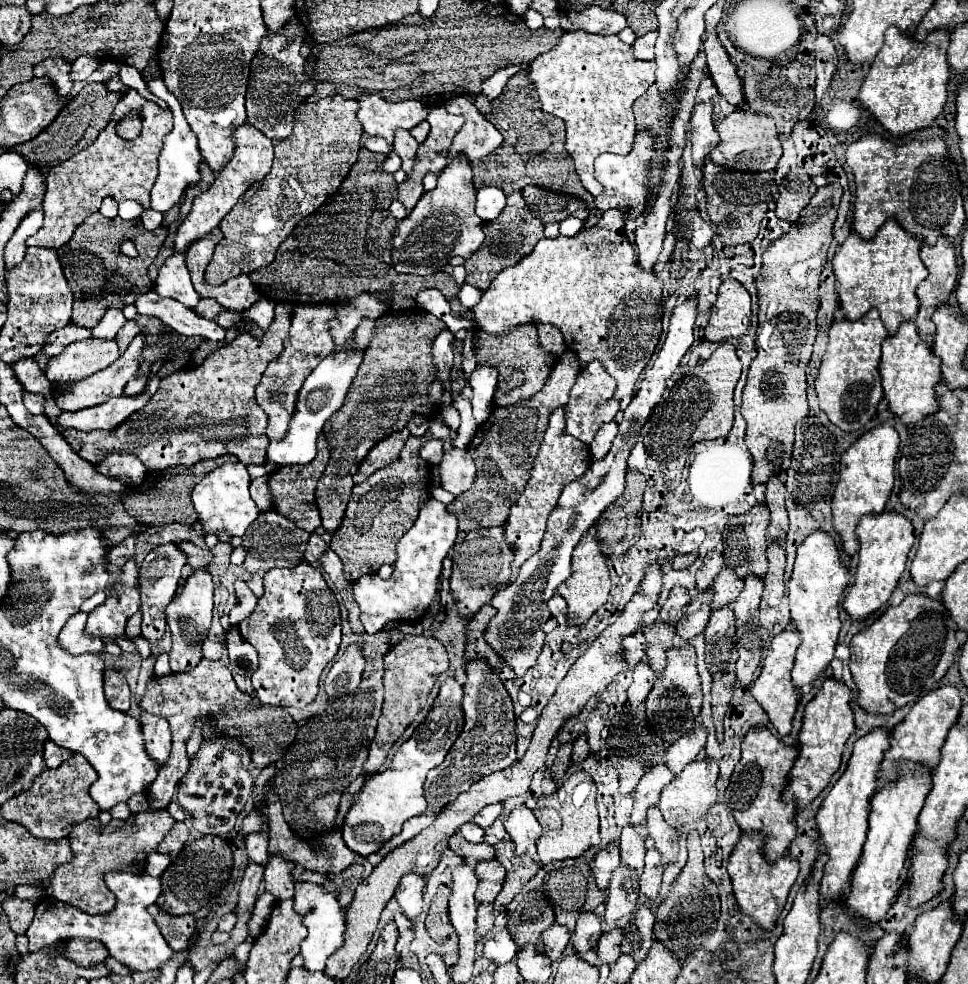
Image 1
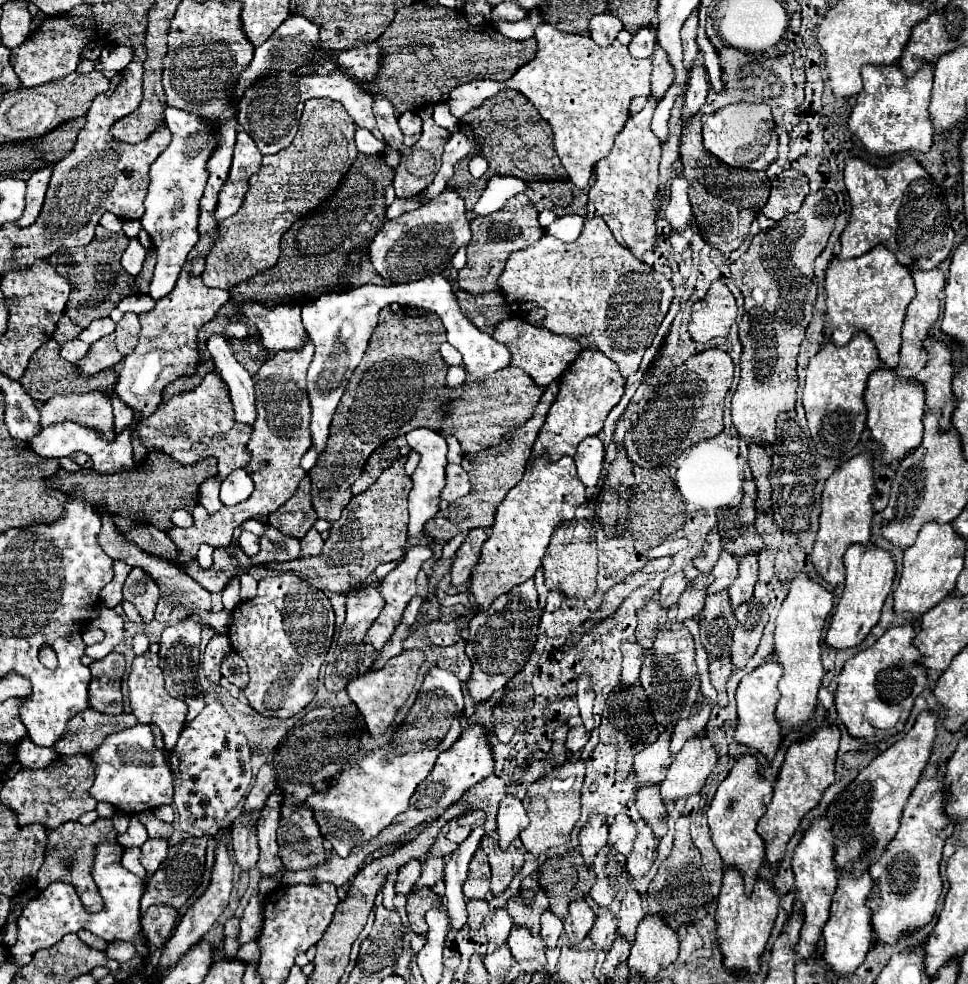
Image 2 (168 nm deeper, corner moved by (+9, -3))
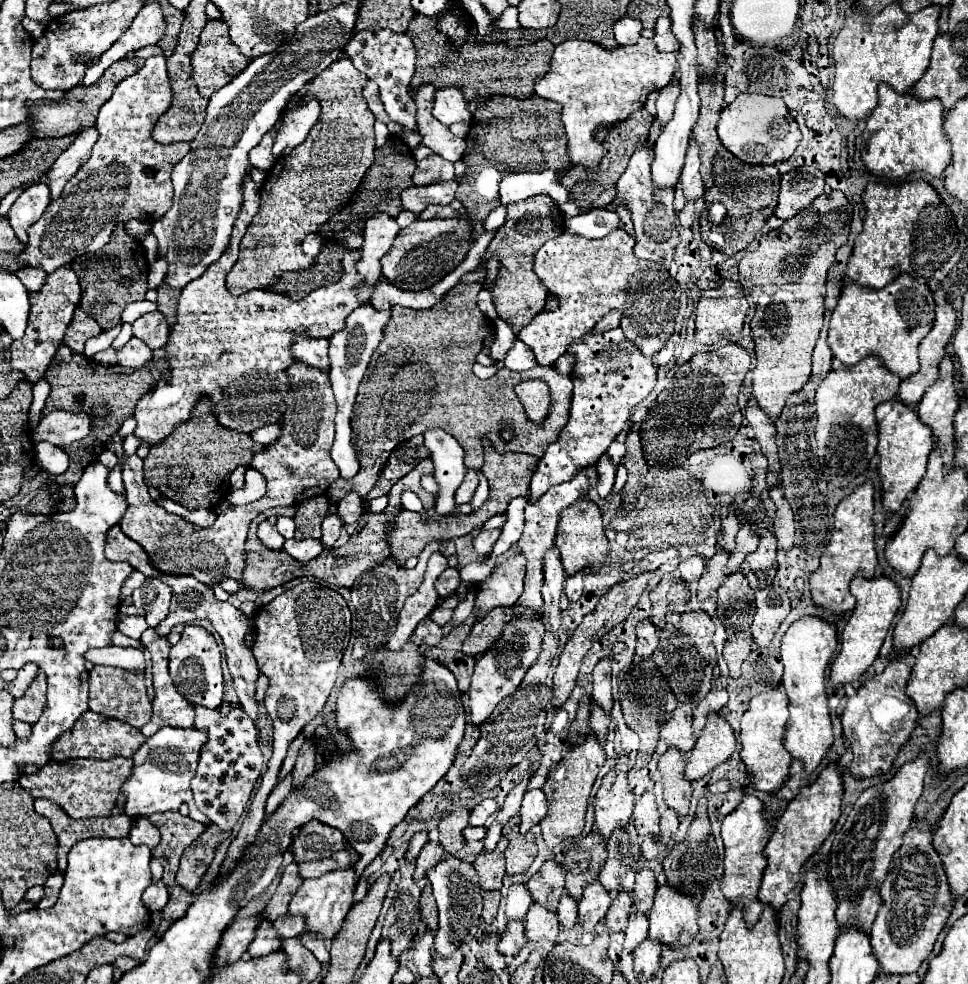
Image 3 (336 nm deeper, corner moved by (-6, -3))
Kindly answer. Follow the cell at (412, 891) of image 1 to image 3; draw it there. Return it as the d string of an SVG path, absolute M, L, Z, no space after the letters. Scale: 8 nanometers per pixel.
M428 841L428 843L422 847L422 851L420 851L418 859L416 859L414 879L418 881L418 879L426 877L426 871L428 871L430 867L434 867L442 857L444 857L444 849L440 847L440 843L436 843L436 841Z

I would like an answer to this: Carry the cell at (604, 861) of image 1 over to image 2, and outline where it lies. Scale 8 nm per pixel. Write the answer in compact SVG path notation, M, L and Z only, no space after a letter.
M591 815L587 825L579 833L579 851L585 859L585 865L593 869L593 859L607 845L607 819L603 815Z

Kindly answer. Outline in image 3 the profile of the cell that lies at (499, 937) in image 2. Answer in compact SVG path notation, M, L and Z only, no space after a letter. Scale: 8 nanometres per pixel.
M526 883L512 885L508 889L508 901L506 901L508 919L524 919L530 905L532 905L532 895L530 895Z

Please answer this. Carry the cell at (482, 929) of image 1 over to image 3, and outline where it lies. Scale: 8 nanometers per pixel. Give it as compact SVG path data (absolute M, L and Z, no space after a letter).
M486 891L483 893L482 918L486 923L492 923L496 917L500 904L500 891Z

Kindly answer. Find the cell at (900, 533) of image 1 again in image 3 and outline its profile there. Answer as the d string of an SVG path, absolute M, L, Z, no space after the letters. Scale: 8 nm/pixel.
M856 575L856 579L850 581L850 593L856 597L856 607L842 631L840 653L830 667L830 691L838 691L840 687L854 683L866 673L866 669L878 657L878 651L890 629L890 623L900 607L898 587L892 579L888 579L884 575L880 575L876 579L864 579L862 575Z

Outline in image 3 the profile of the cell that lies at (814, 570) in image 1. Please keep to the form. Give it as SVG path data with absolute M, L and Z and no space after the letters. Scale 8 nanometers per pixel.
M804 617L796 621L782 639L782 663L784 663L782 687L784 693L788 695L790 711L784 733L784 747L792 755L792 759L804 765L806 775L810 775L822 763L822 759L828 755L834 743L826 699L826 667L834 657L836 647L838 647L836 625L826 623L818 617Z

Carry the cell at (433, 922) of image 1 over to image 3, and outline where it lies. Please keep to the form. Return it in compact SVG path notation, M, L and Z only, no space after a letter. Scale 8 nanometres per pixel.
M426 885L422 889L422 897L420 897L420 913L422 913L422 921L434 931L438 927L438 909L436 909L436 901L432 895L430 885Z

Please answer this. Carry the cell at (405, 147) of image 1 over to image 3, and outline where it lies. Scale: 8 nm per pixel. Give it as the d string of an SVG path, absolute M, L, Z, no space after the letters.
M390 29L358 31L346 45L344 53L352 59L358 71L366 73L370 81L376 81L376 85L380 87L380 99L386 107L386 113L402 127L414 129L416 127L416 107L408 93L408 85L416 69L416 49L414 49L412 37L408 33L394 33Z

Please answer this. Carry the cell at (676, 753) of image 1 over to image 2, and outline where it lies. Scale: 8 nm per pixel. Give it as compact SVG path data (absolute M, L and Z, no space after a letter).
M703 699L703 701L697 705L697 711L693 711L693 713L689 715L689 719L681 719L681 721L675 725L673 735L671 735L671 747L669 747L669 749L671 749L671 755L677 755L677 753L681 751L681 747L683 747L689 739L693 739L693 737L697 737L697 735L703 733L705 725L707 725L707 721L709 721L709 713L711 713L711 703Z

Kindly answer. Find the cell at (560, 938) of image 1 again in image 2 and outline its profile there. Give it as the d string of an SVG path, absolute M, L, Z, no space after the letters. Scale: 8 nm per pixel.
M545 911L545 915L541 917L541 939L545 941L547 949L555 949L557 947L557 939L563 933L563 923L561 919L557 919L553 913Z

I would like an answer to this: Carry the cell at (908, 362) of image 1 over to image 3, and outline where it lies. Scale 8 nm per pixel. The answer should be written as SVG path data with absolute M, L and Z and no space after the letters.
M898 399L882 403L876 407L876 419L878 419L878 473L882 483L882 505L886 511L896 513L904 499L914 491L920 483L920 479L926 475L926 463L928 455L934 449L932 431L928 425L924 425L916 411L900 403Z

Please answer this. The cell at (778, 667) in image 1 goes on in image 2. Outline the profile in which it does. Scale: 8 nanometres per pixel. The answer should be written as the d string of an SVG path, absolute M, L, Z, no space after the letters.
M775 657L765 659L755 671L751 671L751 675L743 677L739 687L737 687L737 731L735 731L735 741L749 745L761 753L765 753L769 759L775 757L775 751L781 743L781 725L777 725L775 719L775 705L779 699L779 689L777 683L783 675L781 663Z

